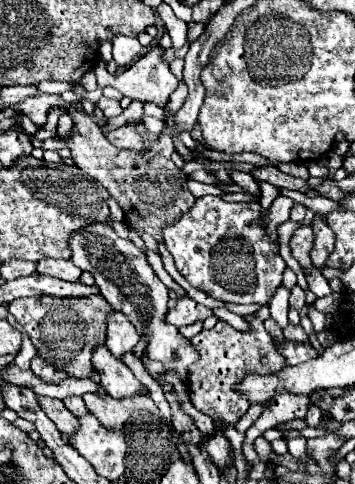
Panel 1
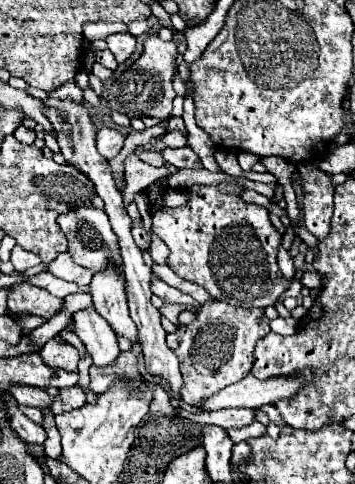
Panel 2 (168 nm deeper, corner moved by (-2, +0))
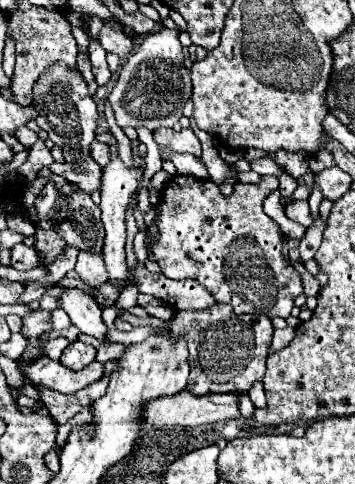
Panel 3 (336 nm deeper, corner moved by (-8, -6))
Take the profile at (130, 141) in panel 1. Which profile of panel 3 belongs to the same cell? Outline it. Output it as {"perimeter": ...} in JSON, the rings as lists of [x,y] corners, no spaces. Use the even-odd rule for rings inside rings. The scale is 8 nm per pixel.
{"perimeter":[[[92,142],[92,158],[100,164],[100,166],[106,166],[108,160],[110,160],[110,152],[108,152],[108,146],[102,144],[102,142]]]}

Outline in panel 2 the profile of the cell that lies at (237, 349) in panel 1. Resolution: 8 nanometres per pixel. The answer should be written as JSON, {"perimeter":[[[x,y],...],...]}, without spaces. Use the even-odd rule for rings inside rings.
{"perimeter":[[[220,300],[204,304],[190,326],[178,326],[178,332],[166,336],[168,348],[180,358],[184,402],[198,404],[214,396],[224,386],[242,380],[252,368],[256,342],[268,332],[270,326],[262,308],[236,308]]]}

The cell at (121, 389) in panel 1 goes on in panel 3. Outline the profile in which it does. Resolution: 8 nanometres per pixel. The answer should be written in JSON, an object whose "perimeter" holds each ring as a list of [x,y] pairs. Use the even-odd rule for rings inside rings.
{"perimeter":[[[66,288],[60,296],[60,306],[66,310],[72,324],[80,328],[80,332],[90,334],[106,344],[106,324],[102,320],[102,310],[92,296],[80,288]]]}

